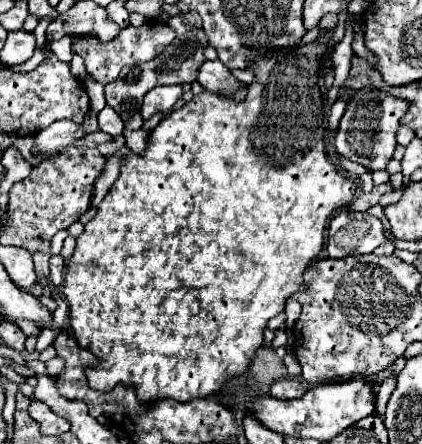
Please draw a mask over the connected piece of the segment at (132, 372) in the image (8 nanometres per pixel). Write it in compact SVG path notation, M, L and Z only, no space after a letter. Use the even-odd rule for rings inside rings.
M314 41L312 45L296 45L294 49L268 51L274 57L266 57L252 63L254 83L248 87L248 95L242 103L234 103L230 97L220 97L216 93L204 91L182 109L172 111L160 125L150 131L146 151L142 155L130 153L130 157L120 161L120 175L114 187L98 205L98 213L86 225L86 231L78 237L74 255L66 265L64 283L60 293L70 305L70 329L76 335L76 343L82 349L92 351L98 357L98 365L86 371L90 389L112 391L116 385L134 387L140 403L150 403L154 399L174 399L188 403L194 399L208 399L222 391L222 387L232 379L248 371L248 365L256 349L264 343L264 327L272 317L284 311L286 299L294 293L306 291L304 269L318 257L324 245L324 227L332 211L348 205L356 193L356 179L344 177L328 161L324 151L324 101L320 95L320 71L328 55L328 45L324 41Z

